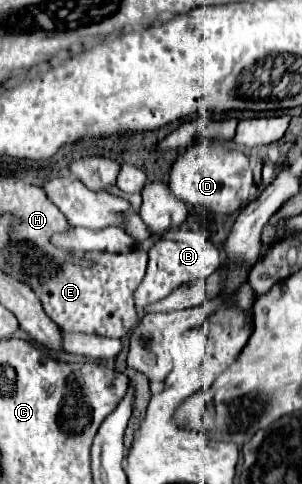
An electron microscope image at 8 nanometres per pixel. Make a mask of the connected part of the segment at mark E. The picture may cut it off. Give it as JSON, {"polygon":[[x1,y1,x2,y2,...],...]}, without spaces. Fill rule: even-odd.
{"polygon":[[141,246,127,254,105,254,105,252,85,252,87,260,93,262,91,268,77,268,67,264,49,282,41,284,41,302,45,314,69,334,95,334,107,338,125,338,139,324,139,312,135,306,135,290,145,278,147,252]]}

